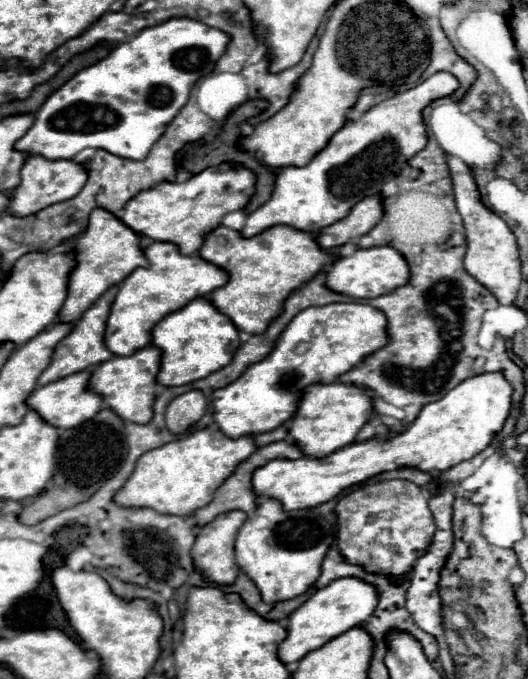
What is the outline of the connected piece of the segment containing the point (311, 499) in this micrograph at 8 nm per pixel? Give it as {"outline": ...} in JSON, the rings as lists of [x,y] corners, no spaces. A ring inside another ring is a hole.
{"outline":[[[484,374],[484,376],[472,376],[464,380],[464,384],[458,384],[452,392],[448,392],[442,400],[436,400],[422,408],[420,416],[406,428],[406,432],[390,436],[386,444],[378,444],[378,440],[366,440],[366,442],[354,442],[346,448],[340,448],[324,458],[298,458],[298,460],[270,460],[268,464],[260,466],[252,474],[252,490],[256,494],[256,500],[274,498],[282,504],[284,512],[292,510],[304,510],[304,508],[316,508],[328,500],[334,500],[342,490],[364,482],[384,470],[394,470],[400,466],[414,466],[424,472],[442,472],[452,466],[456,466],[462,460],[474,458],[478,452],[482,452],[496,432],[504,426],[512,406],[512,386],[504,380],[500,374]]]}

